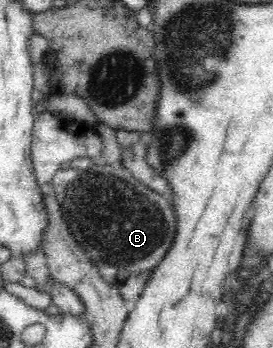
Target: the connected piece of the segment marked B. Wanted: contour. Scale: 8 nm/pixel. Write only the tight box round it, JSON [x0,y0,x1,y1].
[51,164,176,289]

